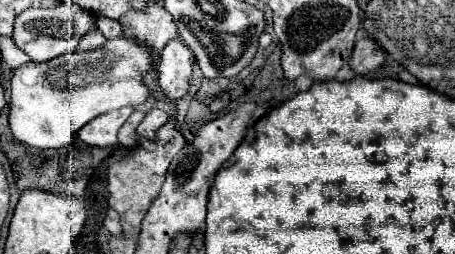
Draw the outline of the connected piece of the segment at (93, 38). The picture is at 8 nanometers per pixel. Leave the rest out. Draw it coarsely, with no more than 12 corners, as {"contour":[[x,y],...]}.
{"contour":[[99,30],[81,36],[79,48],[93,50],[105,42]]}

